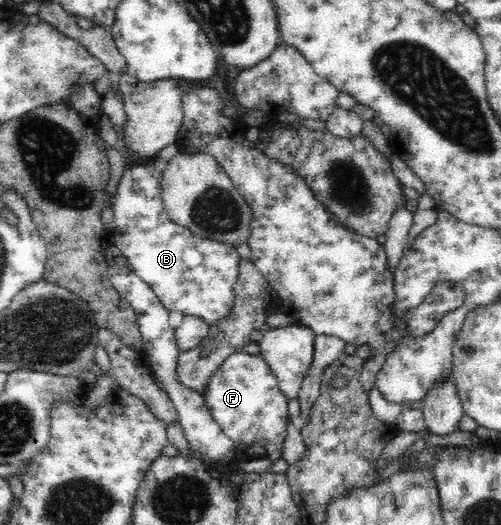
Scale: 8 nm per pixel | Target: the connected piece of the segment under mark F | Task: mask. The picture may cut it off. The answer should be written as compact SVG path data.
M244 351L232 354L212 374L203 398L214 421L234 441L238 458L252 456L252 459L266 458L272 462L282 459L286 426L292 418L288 414L289 399L280 390L276 375L262 355Z

